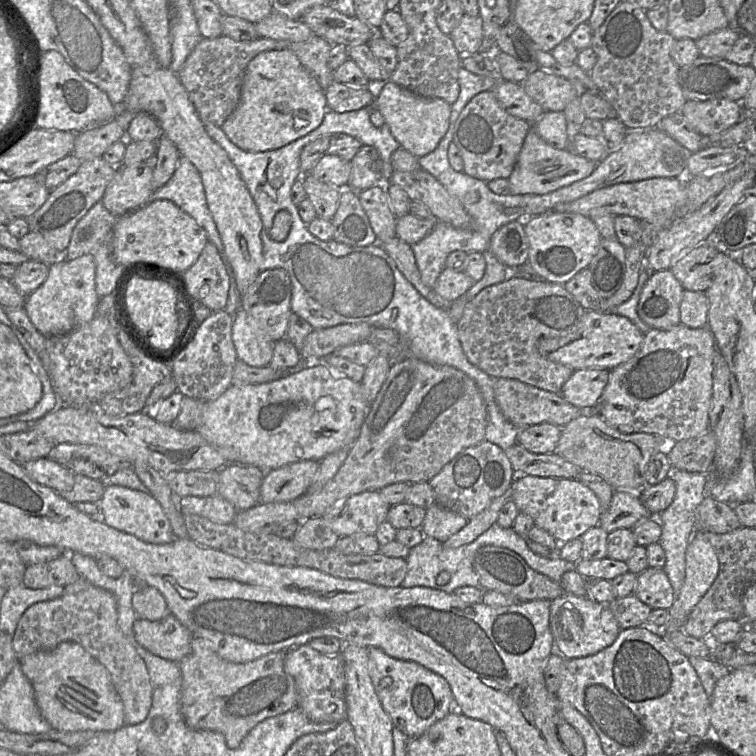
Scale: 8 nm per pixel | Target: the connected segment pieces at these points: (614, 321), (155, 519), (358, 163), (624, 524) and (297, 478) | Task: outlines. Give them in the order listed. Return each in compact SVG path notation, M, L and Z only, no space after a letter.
M599 310L586 311L577 328L565 337L558 338L577 338L577 345L568 343L549 352L551 342L545 347L539 347L540 351L546 351L544 354L549 360L566 365L574 370L585 368L604 368L611 370L616 366L630 360L640 348L644 333L632 323L627 317L618 315L614 312L602 312Z
M107 486L99 501L101 520L108 526L132 534L151 544L168 544L177 539L161 505L150 494L123 486Z
M362 145L351 160L349 187L361 192L374 185L382 184L383 161L378 150Z
M615 490L611 504L602 513L598 525L610 533L620 528L632 529L637 523L650 516L637 492Z
M305 460L266 470L260 488L260 503L292 501L306 493L313 482L320 462Z

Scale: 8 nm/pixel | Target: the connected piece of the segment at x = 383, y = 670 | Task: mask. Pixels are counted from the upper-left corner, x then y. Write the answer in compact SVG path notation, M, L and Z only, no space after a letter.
M368 647L368 672L375 693L393 725L408 739L423 734L431 725L456 709L451 709L453 694L440 675L410 660L390 657L380 648Z

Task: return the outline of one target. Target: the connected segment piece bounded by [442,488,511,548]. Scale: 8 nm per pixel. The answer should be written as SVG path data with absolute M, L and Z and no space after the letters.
M511 488L502 496L495 498L480 514L468 520L467 524L456 534L442 542L446 548L458 548L471 543L497 521L502 506L511 498Z

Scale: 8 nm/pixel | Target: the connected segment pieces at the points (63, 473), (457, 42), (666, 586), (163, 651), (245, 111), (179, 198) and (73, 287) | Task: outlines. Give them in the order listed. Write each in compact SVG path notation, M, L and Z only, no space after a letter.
M47 457L26 462L23 468L33 481L58 493L68 491L74 485L75 474Z
M463 14L460 22L450 34L456 50L460 55L475 54L480 51L484 36L482 18Z
M648 567L637 575L634 595L652 609L669 610L675 593L663 568Z
M171 613L158 621L137 618L133 624L136 641L152 654L179 663L191 652L191 632Z
M288 49L265 51L247 65L239 103L221 129L242 150L275 150L318 128L327 110L325 90L295 53Z
M179 158L172 177L162 187L153 191L150 201L152 200L169 200L195 219L206 231L208 241L217 248L227 263L222 240L207 206L201 176L188 159Z
M91 254L49 265L46 280L26 297L24 304L35 328L44 336L56 336L70 333L92 321L99 302L95 276L95 258Z

